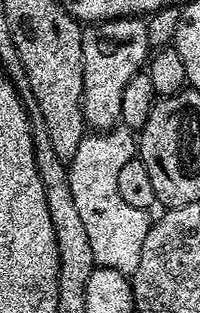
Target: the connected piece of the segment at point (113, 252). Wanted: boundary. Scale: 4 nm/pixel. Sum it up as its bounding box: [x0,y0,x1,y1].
[67,125,150,277]

